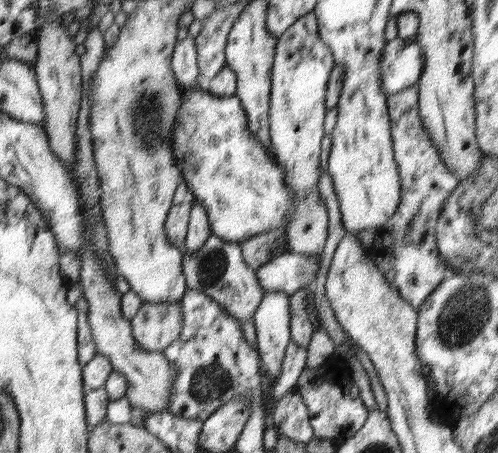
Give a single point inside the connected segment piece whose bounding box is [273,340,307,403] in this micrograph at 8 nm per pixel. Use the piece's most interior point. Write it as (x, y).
(295, 358)

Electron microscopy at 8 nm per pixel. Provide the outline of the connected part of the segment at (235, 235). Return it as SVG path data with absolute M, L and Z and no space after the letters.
M180 86L179 98L180 110L172 138L173 153L189 192L207 210L211 234L224 241L242 242L284 226L285 214L293 203L293 194L286 185L286 173L278 167L272 151L266 151L248 131L248 117L238 97L235 94L221 97L202 89Z

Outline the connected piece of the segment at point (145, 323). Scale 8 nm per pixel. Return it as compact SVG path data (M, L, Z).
M143 301L131 318L133 336L147 351L163 351L179 336L184 315L181 303Z

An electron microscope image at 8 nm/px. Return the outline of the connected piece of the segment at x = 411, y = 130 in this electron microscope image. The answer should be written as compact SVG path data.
M415 85L390 95L386 106L388 106L388 115L392 121L390 131L392 132L394 160L398 176L400 176L401 199L397 211L386 221L386 224L376 228L374 243L371 248L367 249L367 252L371 254L378 270L384 274L386 280L398 289L400 296L418 309L426 297L430 296L430 293L446 278L444 276L448 272L439 257L435 228L446 197L451 195L460 181L456 175L448 173L436 145L430 141L426 129L422 127L422 119L418 117L418 93Z

